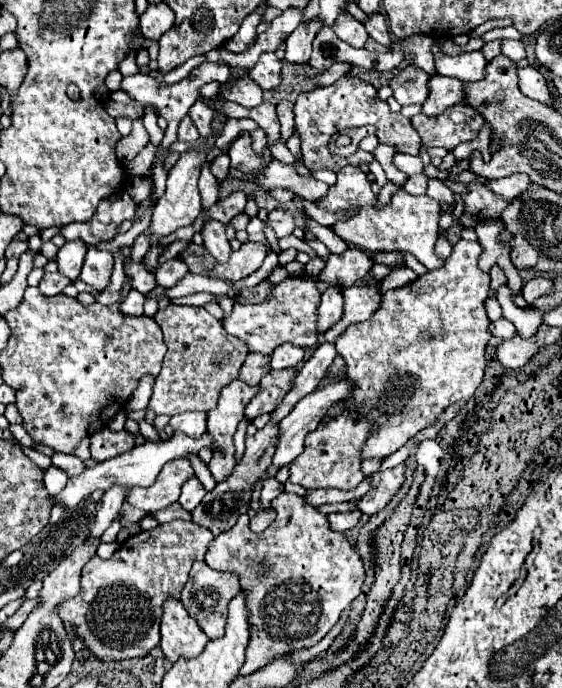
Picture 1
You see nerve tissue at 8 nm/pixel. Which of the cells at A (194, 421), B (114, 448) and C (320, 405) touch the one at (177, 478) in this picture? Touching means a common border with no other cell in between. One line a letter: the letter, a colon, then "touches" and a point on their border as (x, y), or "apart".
A: apart
B: apart
C: apart

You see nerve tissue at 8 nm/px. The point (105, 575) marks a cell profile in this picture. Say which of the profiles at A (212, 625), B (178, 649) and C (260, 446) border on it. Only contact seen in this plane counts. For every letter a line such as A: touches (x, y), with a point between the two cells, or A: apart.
A: touches (188, 576)
B: touches (161, 618)
C: touches (205, 527)

